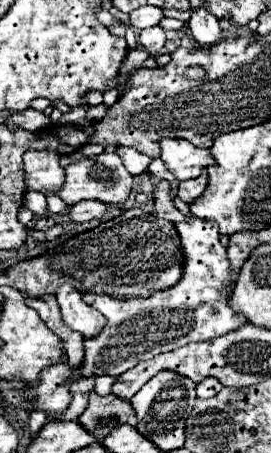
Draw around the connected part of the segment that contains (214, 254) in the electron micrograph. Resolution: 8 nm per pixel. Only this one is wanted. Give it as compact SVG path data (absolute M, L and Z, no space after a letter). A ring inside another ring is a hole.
M189 215L175 227L181 235L181 245L185 251L185 275L177 285L157 291L147 299L115 299L111 295L97 293L83 295L85 303L107 317L107 325L97 339L85 339L85 361L81 375L121 375L153 355L173 351L191 341L221 337L245 323L241 315L233 315L231 307L227 305L225 285L229 283L231 267L225 257L225 247L219 241L217 225L213 221L203 221Z

